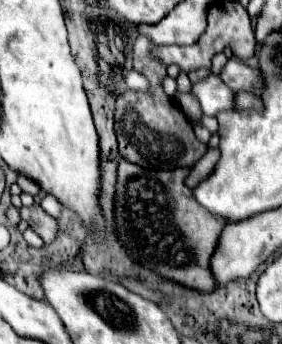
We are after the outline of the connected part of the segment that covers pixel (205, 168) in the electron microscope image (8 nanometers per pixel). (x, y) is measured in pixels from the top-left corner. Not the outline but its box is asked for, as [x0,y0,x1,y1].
[185,150,219,186]

